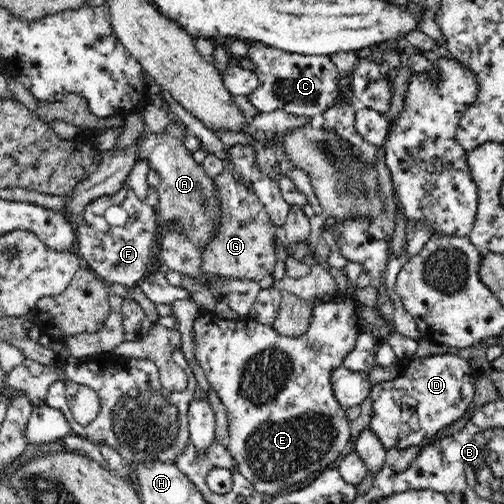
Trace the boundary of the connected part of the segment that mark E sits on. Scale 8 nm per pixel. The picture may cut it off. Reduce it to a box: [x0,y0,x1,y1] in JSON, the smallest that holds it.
[192,297,360,496]

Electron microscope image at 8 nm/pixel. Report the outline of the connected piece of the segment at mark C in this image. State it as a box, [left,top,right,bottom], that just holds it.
[244,41,360,118]

